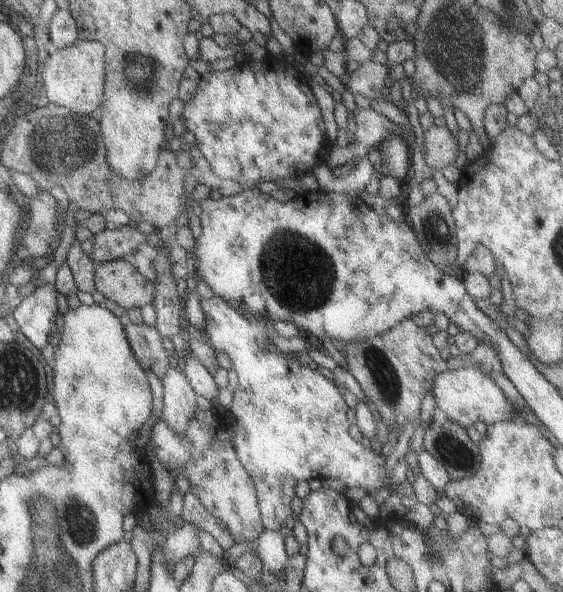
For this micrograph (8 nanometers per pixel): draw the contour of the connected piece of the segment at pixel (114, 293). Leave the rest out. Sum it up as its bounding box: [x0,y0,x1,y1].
[93,259,154,311]

